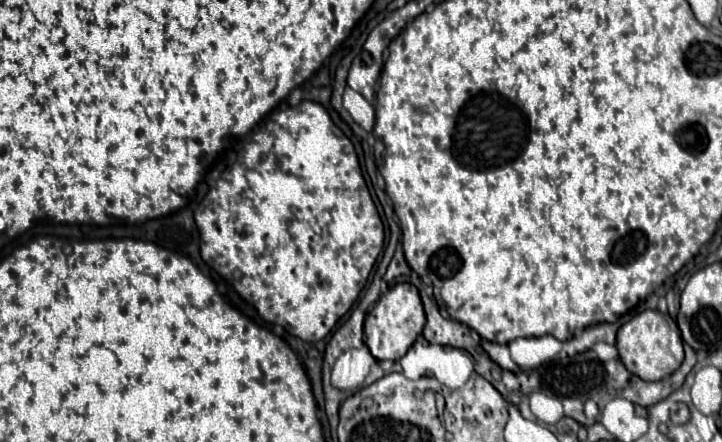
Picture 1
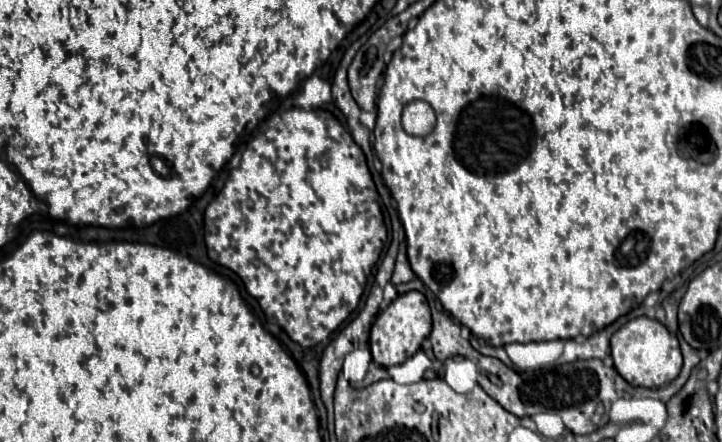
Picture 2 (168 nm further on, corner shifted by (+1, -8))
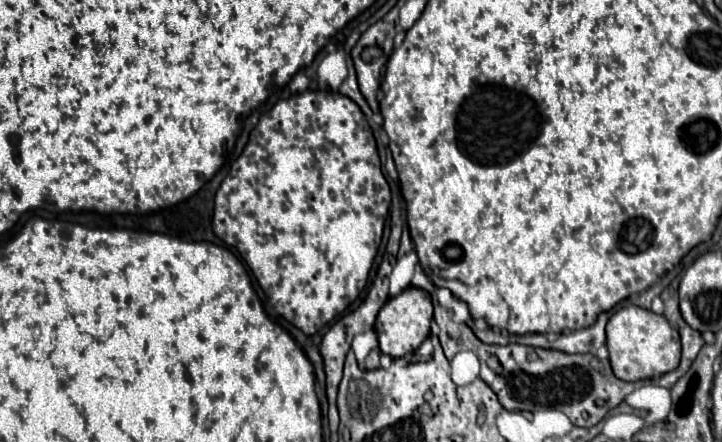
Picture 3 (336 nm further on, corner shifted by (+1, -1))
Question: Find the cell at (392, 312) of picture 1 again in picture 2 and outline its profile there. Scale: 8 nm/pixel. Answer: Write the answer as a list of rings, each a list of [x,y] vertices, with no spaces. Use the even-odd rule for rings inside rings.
[[[419,291],[403,293],[385,311],[379,313],[370,329],[369,343],[373,361],[383,367],[405,363],[411,355],[415,355],[421,349],[421,343],[429,333],[431,333],[431,309],[427,305],[425,295]]]

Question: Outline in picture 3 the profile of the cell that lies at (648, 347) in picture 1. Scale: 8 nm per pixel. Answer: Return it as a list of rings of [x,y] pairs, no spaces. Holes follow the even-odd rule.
[[[625,306],[611,316],[611,320],[607,322],[607,348],[615,376],[627,382],[659,378],[675,370],[681,359],[678,331],[662,315],[641,306]]]

